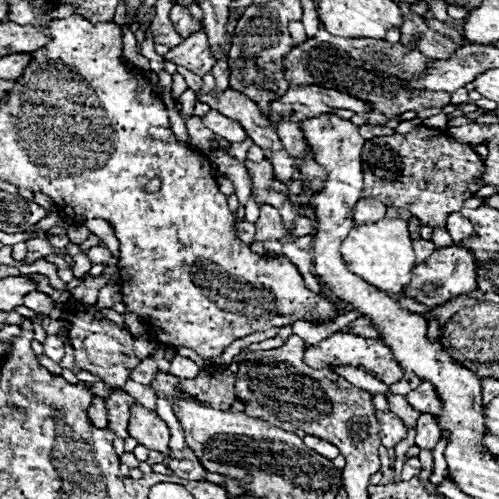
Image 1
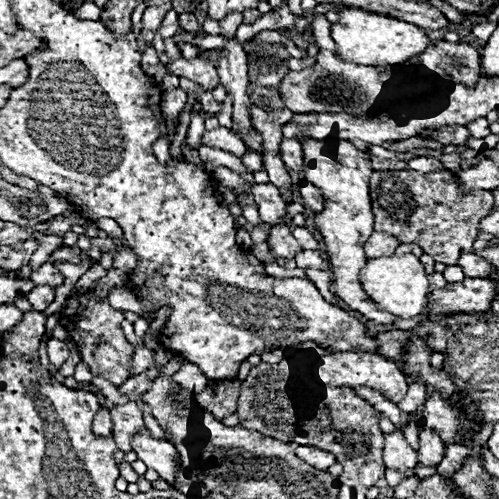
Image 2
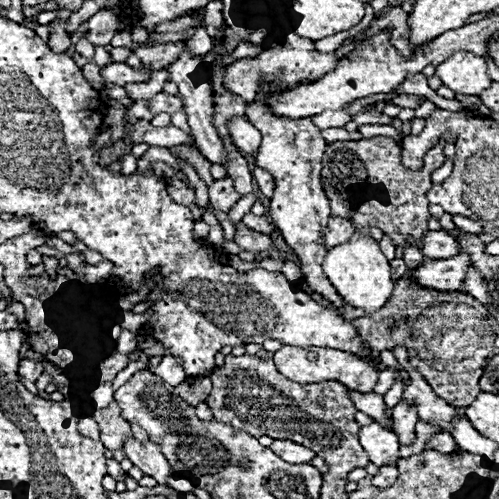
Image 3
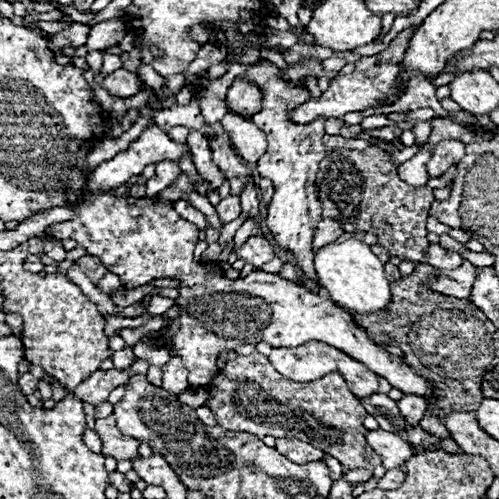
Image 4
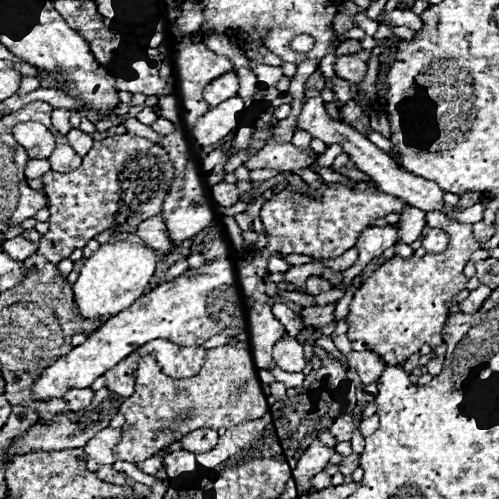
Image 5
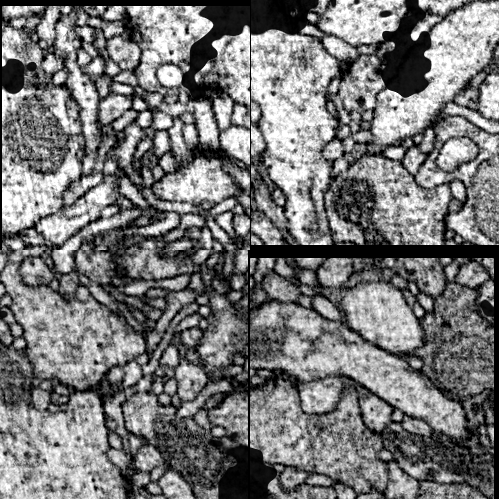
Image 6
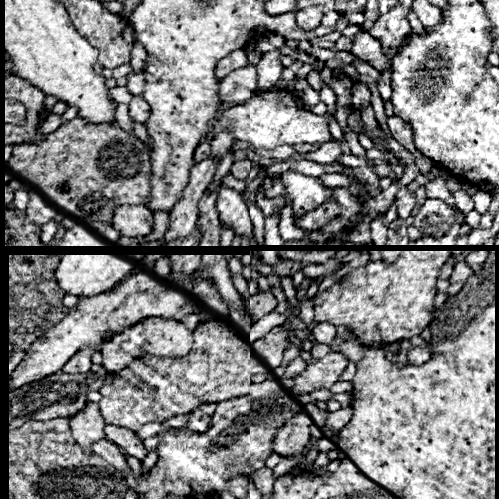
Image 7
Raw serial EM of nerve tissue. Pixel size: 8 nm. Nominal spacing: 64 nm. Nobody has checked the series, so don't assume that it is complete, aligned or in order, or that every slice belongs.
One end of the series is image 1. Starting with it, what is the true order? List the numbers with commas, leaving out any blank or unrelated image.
1, 2, 3, 4, 5, 6, 7

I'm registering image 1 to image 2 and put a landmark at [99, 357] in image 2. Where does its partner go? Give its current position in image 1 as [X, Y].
[96, 351]

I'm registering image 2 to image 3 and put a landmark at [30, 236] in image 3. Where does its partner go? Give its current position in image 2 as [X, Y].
[71, 216]

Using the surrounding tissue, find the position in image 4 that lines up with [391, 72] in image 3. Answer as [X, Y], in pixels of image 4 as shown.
[400, 87]

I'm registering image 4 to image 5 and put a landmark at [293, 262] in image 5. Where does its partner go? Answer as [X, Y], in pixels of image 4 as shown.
[164, 282]

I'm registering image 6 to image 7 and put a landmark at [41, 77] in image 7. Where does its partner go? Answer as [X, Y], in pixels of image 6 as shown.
[431, 115]

